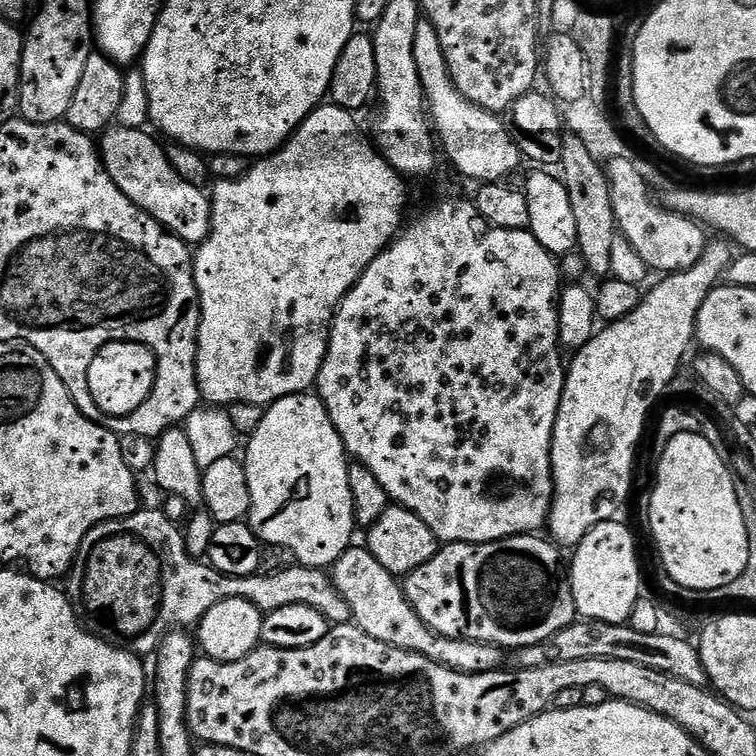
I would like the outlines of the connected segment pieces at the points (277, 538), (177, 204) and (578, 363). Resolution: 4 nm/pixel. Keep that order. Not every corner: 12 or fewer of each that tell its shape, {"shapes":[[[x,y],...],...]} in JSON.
{"shapes":[[[319,395],[267,405],[242,463],[265,545],[331,569],[358,532]],[[143,128],[107,129],[118,190],[185,244],[209,239],[212,201]],[[705,243],[566,368],[547,531],[617,519],[733,245]]]}

